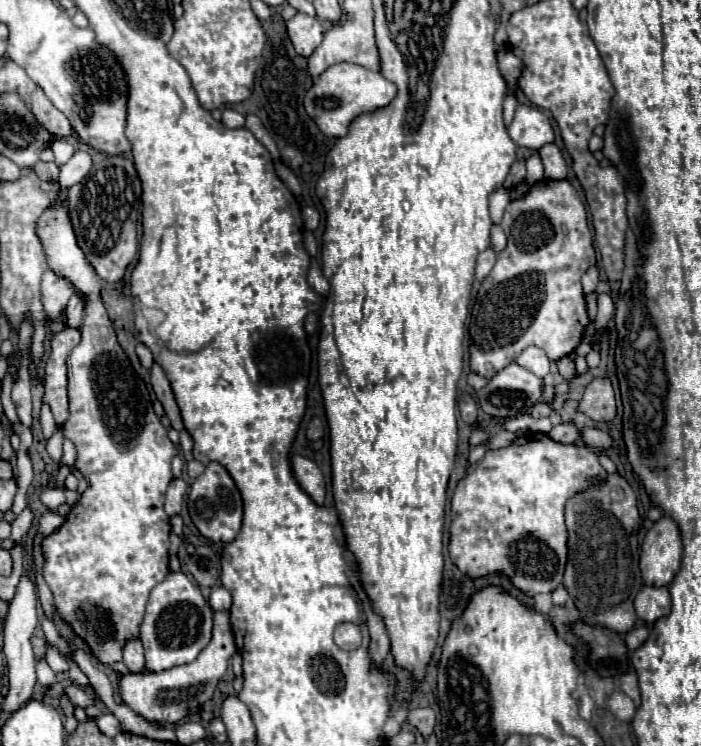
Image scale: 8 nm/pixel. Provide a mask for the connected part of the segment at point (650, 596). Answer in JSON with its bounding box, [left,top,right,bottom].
[635,586,671,624]

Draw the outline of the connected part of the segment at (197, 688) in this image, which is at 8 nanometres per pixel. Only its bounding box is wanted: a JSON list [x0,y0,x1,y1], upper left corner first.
[121,612,237,724]

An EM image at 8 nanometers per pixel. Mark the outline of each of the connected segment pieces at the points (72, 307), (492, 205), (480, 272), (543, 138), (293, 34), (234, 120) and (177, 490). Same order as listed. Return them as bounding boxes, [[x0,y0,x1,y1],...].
[[65,294,83,328],[489,186,511,224],[475,246,495,282],[507,104,555,150],[287,14,325,56],[221,110,245,128],[165,478,187,518]]

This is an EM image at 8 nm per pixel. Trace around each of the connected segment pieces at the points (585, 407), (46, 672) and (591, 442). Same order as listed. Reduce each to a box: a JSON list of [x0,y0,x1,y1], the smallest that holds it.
[[579,378,617,422],[37,658,55,688],[581,428,613,450]]

